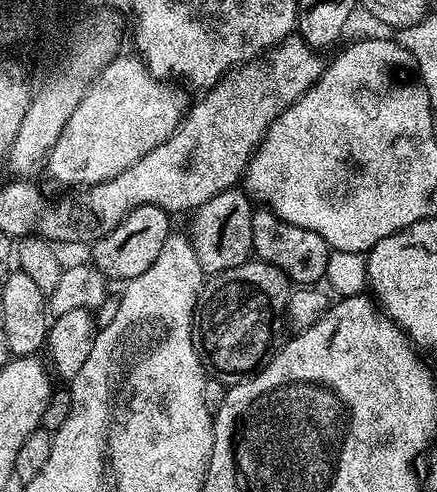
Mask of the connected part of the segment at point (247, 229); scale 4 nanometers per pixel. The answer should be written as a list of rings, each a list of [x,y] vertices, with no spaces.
[[[232,189],[217,193],[200,207],[196,207],[191,219],[189,240],[193,253],[208,276],[218,275],[220,271],[228,271],[237,265],[248,262],[253,255],[253,214],[252,202],[242,190]]]

